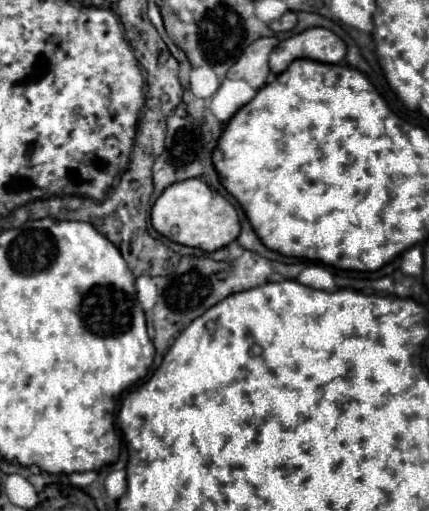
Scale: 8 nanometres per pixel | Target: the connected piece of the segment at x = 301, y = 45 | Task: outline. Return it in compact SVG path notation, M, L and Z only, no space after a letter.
M308 28L278 44L270 54L270 70L280 74L296 58L308 58L326 64L340 64L346 56L346 44L328 28Z

